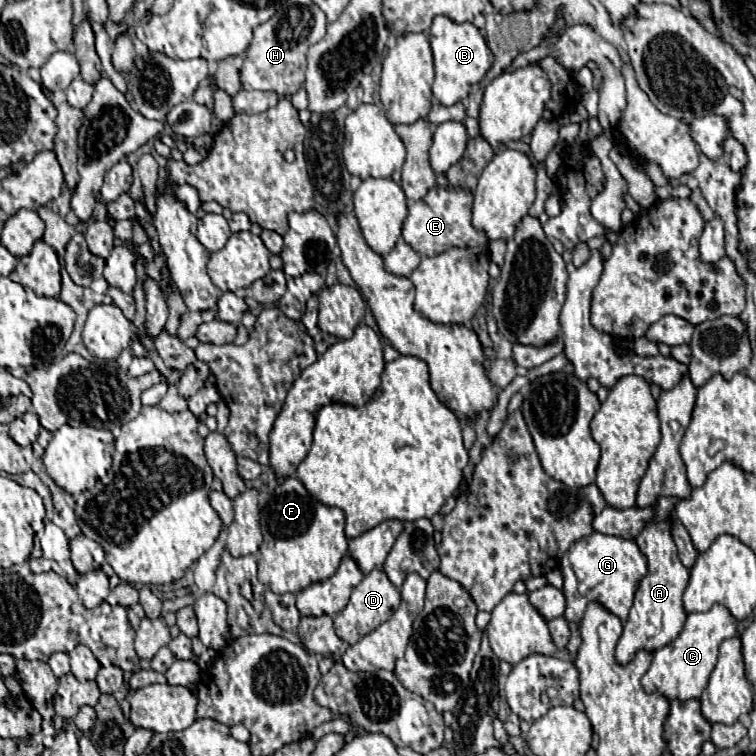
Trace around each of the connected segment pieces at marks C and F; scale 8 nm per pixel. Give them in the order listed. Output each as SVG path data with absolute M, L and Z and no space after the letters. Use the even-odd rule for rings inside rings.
M713 605L707 613L689 613L679 637L653 653L653 663L643 677L645 691L661 691L669 699L699 697L719 659L719 645L739 633L739 621L723 605Z
M295 477L275 487L273 499L261 513L261 521L265 539L259 547L259 581L273 593L297 593L315 581L329 579L349 549L343 531L345 513L317 501Z

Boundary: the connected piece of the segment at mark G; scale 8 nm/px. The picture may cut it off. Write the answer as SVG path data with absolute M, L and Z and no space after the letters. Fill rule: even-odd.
M591 533L587 537L577 539L569 547L569 551L561 557L559 567L565 577L565 583L563 583L563 593L567 599L565 619L569 621L571 633L573 633L569 639L567 651L571 655L575 655L575 651L579 649L579 643L581 643L577 625L583 617L587 601L599 601L605 609L609 609L621 621L627 621L637 583L647 573L647 557L641 553L639 545L633 539L619 539L613 535Z

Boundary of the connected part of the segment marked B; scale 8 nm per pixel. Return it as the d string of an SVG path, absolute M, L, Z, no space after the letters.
M445 15L433 19L433 25L427 33L433 59L435 59L435 83L433 95L443 105L453 105L469 95L471 87L479 83L493 65L493 51L489 49L485 37L473 23L455 23Z

